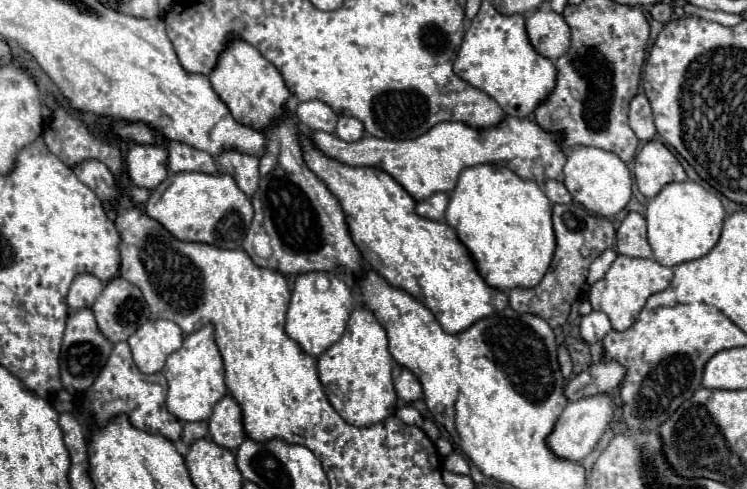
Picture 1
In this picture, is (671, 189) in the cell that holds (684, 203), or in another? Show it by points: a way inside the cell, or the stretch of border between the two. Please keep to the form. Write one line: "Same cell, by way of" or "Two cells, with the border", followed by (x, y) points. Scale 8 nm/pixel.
Same cell, by way of (676, 197)

